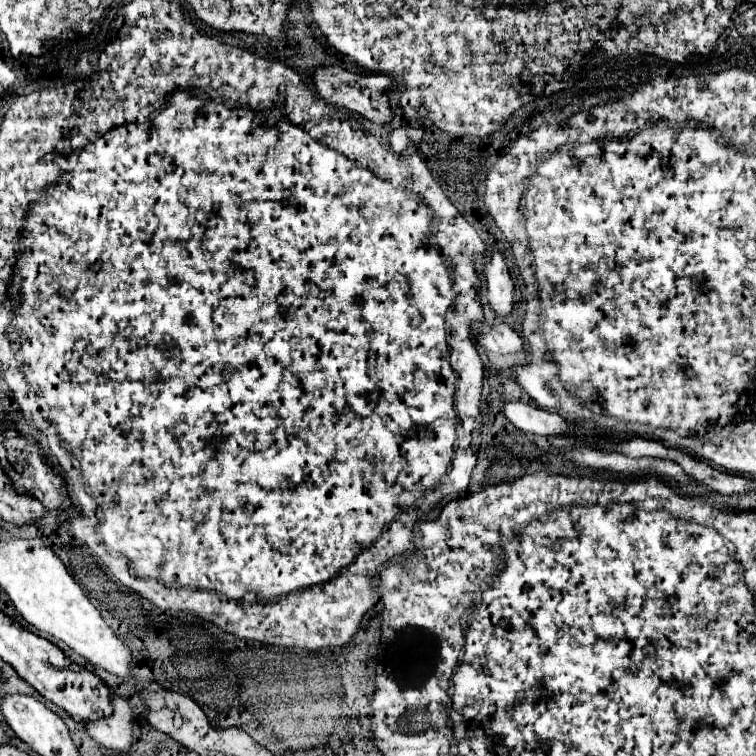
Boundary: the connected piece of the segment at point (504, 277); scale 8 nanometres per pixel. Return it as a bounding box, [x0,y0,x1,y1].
[486,253,514,317]

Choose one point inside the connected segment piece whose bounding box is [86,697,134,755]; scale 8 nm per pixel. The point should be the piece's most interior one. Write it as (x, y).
(116, 733)

